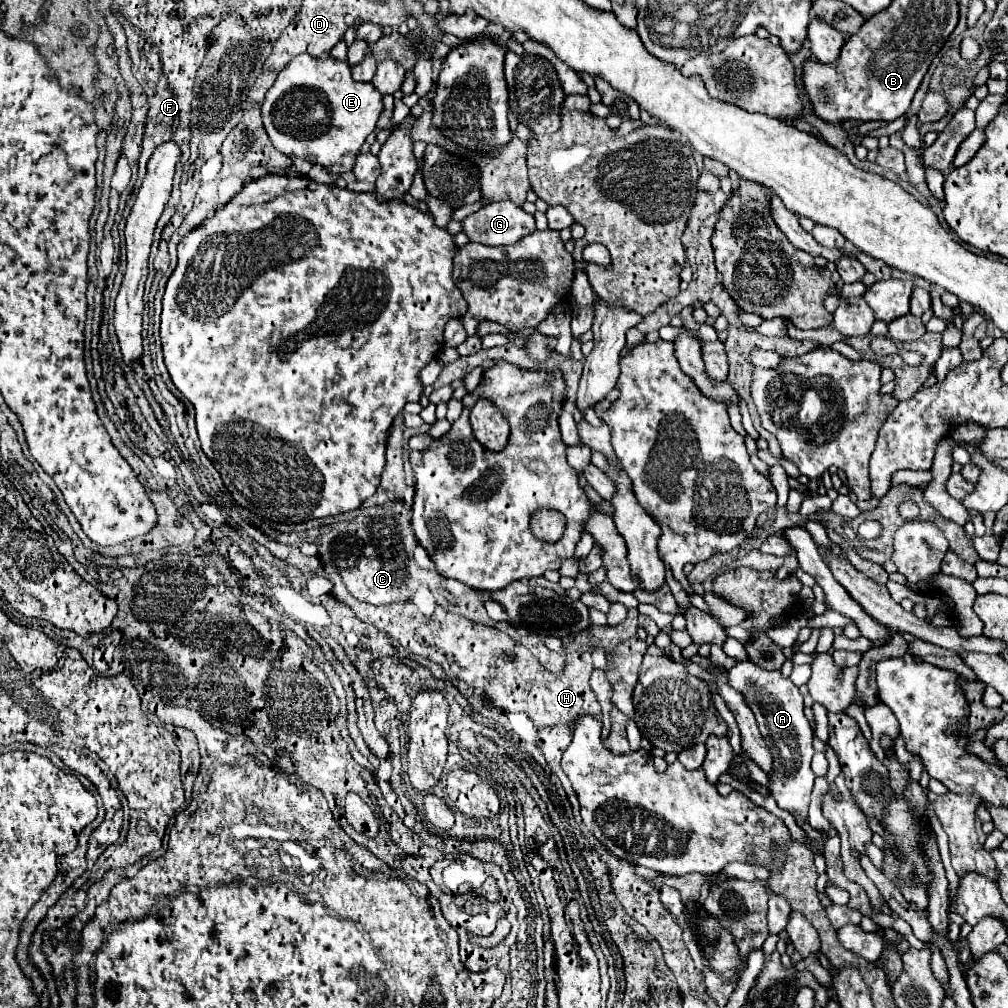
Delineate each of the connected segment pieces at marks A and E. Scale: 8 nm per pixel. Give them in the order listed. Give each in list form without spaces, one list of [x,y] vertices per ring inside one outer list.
[[[739,661],[735,667],[715,667],[717,671],[725,671],[727,683],[743,695],[747,705],[751,705],[751,711],[757,717],[757,725],[761,729],[761,735],[765,737],[769,751],[773,753],[773,777],[771,781],[771,795],[775,797],[777,805],[793,815],[799,815],[807,819],[807,805],[809,795],[813,789],[815,773],[811,771],[811,757],[815,753],[813,749],[813,731],[811,725],[803,713],[803,697],[793,685],[791,679],[785,679],[781,671],[767,671],[759,669],[751,661]]]
[[[297,55],[267,91],[263,103],[265,131],[277,151],[287,157],[303,157],[323,165],[331,173],[351,171],[367,135],[383,111],[381,93],[351,77],[351,67],[341,59],[315,59]]]

